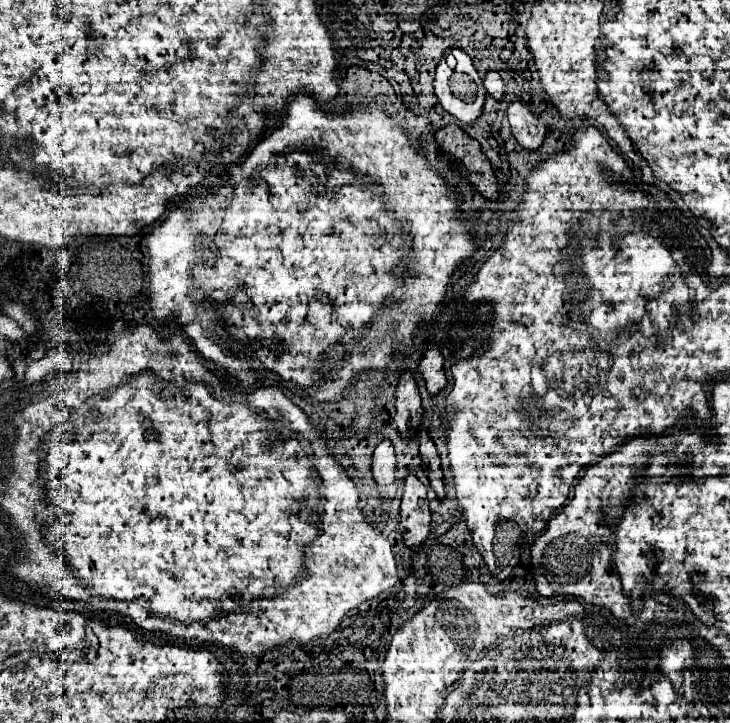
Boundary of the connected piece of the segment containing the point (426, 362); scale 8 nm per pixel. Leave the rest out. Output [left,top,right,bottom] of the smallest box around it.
[420,347,448,397]

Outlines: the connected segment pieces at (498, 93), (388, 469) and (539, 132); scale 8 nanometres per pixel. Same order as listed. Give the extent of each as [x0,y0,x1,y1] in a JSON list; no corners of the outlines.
[[484,71,504,99],[372,439,396,501],[508,101,546,151]]

